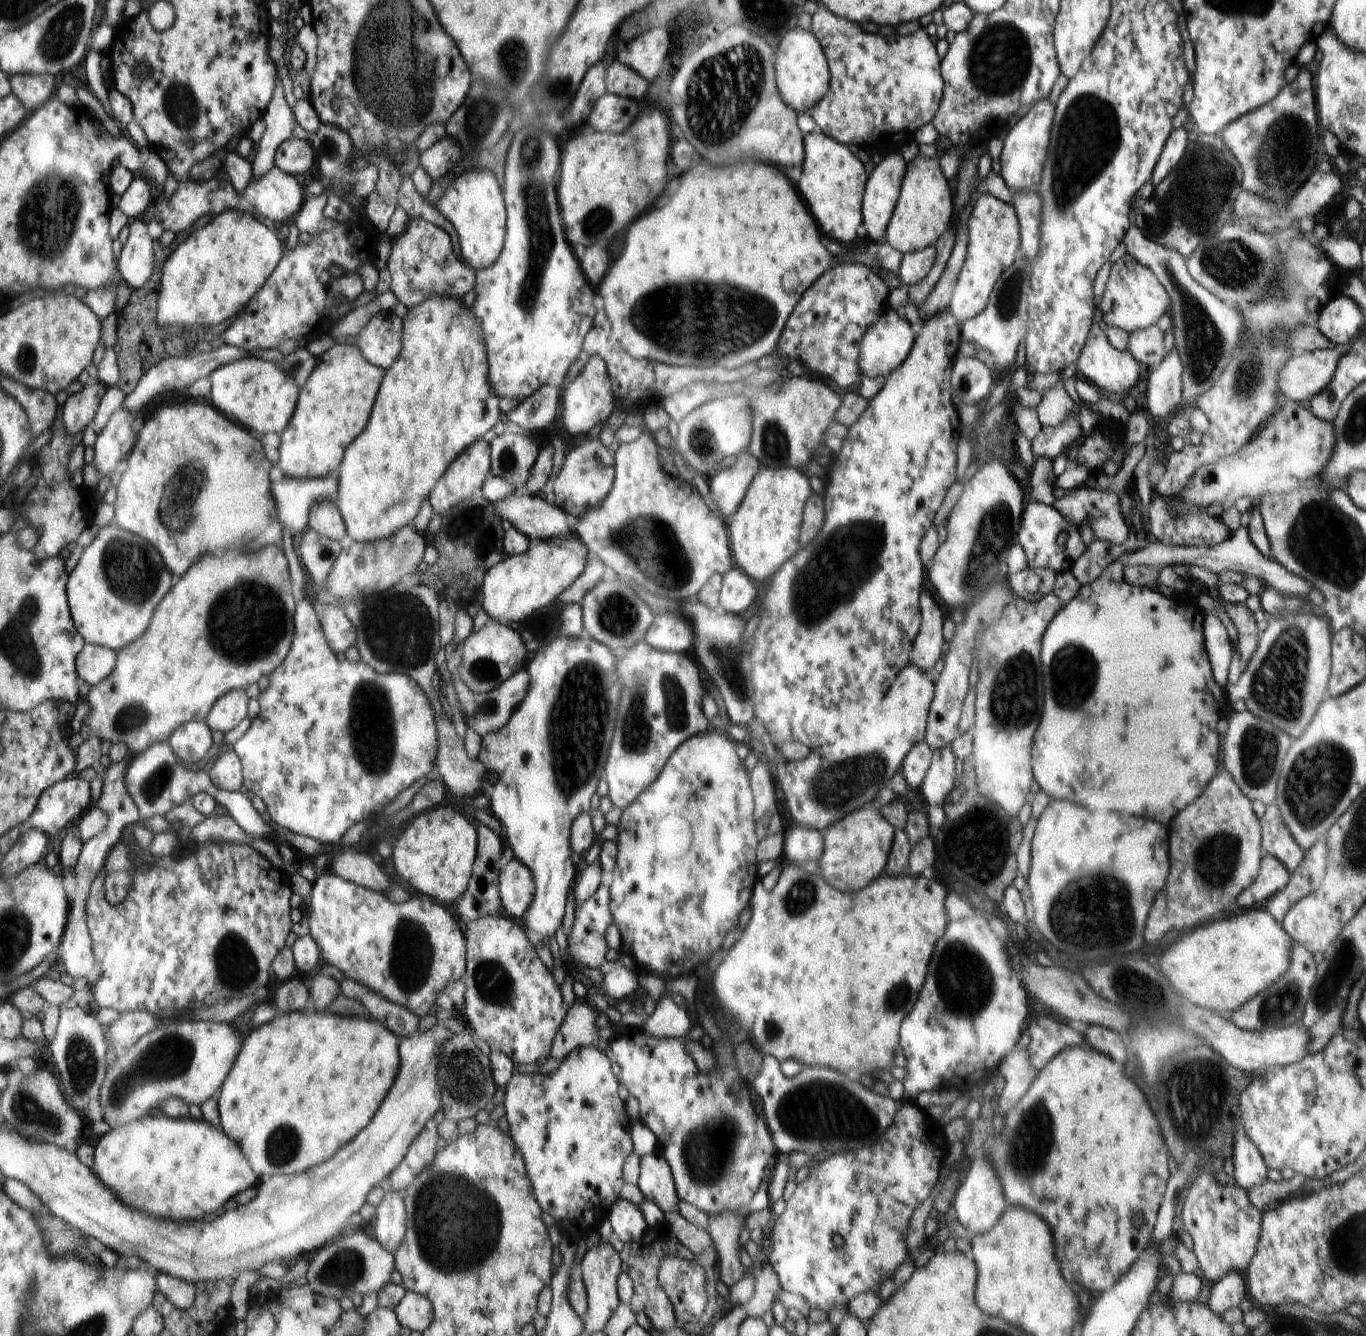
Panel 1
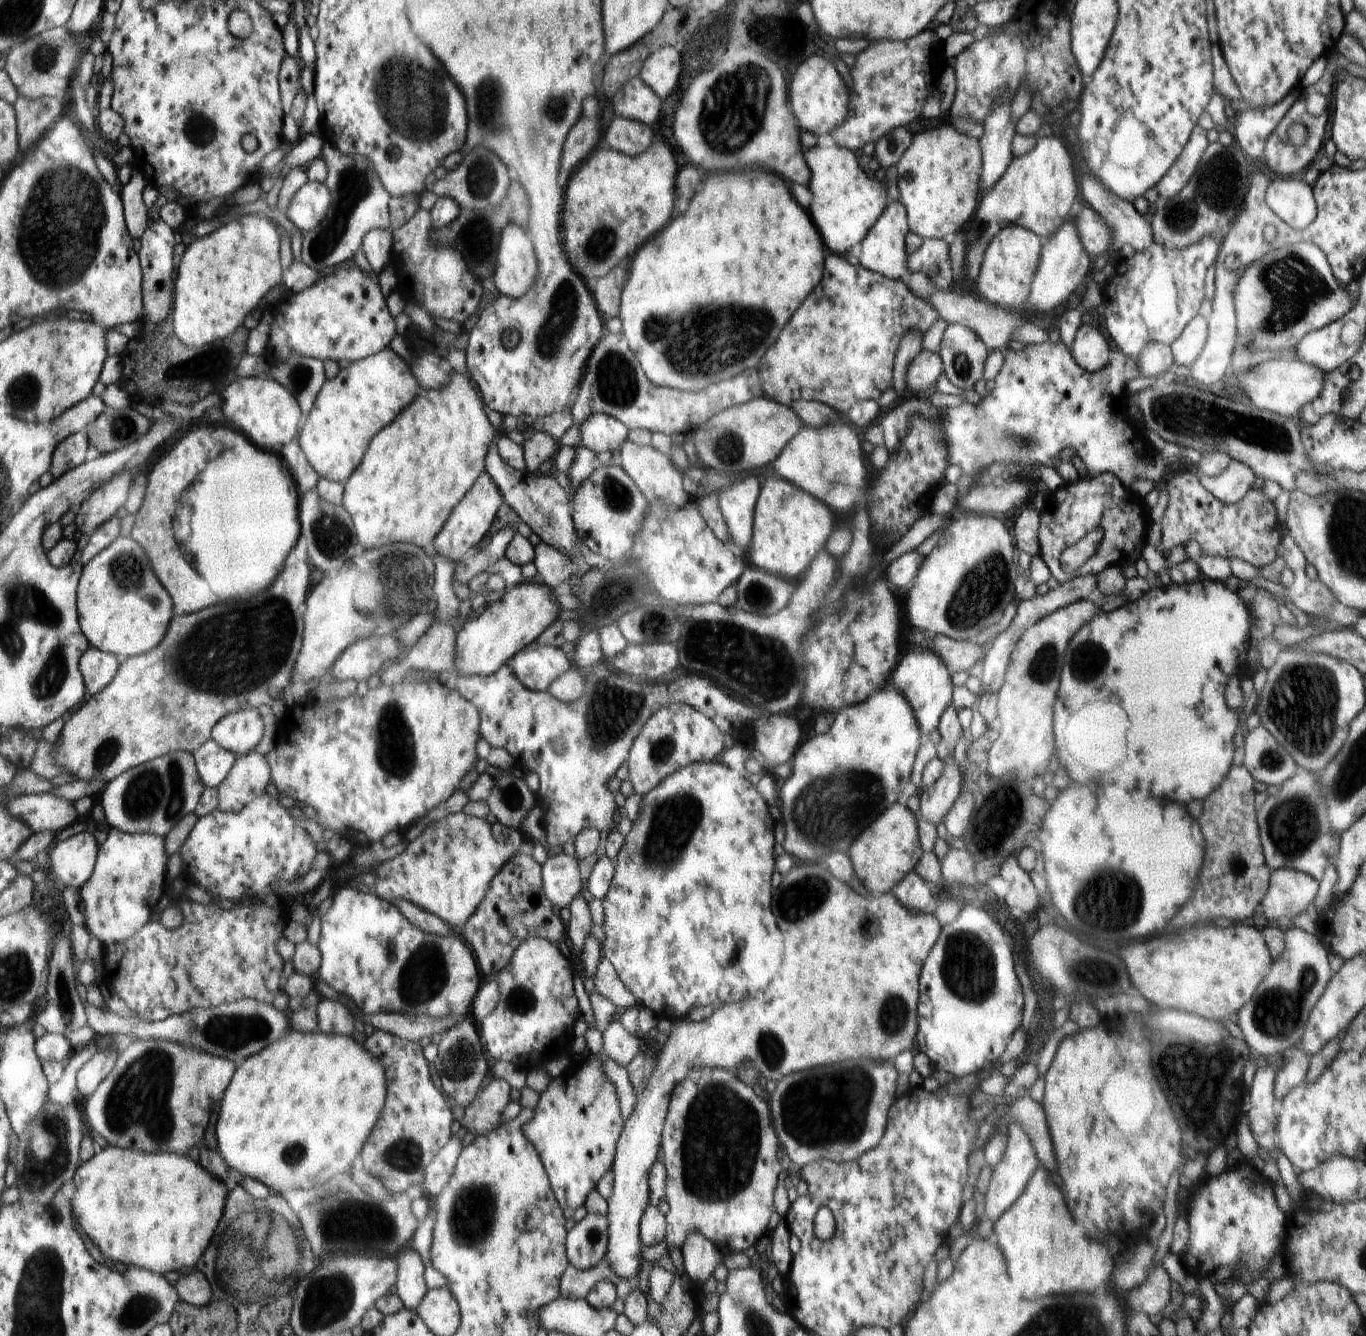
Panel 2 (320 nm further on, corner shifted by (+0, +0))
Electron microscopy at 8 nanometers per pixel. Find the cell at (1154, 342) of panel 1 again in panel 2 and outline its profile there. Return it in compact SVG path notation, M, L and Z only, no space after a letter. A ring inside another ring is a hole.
M1196 315L1182 331L1182 334L1170 345L1173 362L1190 367L1204 348L1208 338L1208 317Z

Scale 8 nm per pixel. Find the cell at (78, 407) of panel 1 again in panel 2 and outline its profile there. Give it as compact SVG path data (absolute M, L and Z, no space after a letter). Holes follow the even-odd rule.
M82 432L71 434L66 440L57 444L49 470L53 478L60 478L65 472L80 466L85 461L88 445L89 438Z

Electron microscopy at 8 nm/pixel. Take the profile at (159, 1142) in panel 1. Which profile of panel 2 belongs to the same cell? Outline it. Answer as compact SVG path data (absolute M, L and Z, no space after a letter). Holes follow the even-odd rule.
M109 1146L108 1148L102 1149L100 1154L95 1154L90 1160L87 1160L83 1163L73 1176L73 1195L71 1200L71 1212L75 1220L72 1220L71 1223L75 1227L76 1232L85 1239L87 1244L94 1250L96 1255L103 1255L110 1260L114 1260L117 1264L125 1265L126 1267L136 1268L146 1268L153 1273L158 1273L159 1275L165 1275L167 1272L172 1272L172 1270L178 1270L178 1268L192 1268L198 1258L204 1254L204 1250L208 1248L216 1228L218 1228L218 1222L222 1220L222 1214L224 1214L224 1207L226 1206L226 1197L230 1190L230 1187L224 1188L222 1182L218 1182L214 1178L213 1174L198 1166L198 1161L196 1157L186 1157L176 1154L144 1154L140 1150L122 1150L122 1148L116 1148Z

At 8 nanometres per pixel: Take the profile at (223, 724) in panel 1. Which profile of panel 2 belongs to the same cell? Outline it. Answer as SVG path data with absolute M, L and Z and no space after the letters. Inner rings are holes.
M252 708L242 709L222 718L222 724L214 729L214 740L238 757L244 756L262 740L264 724L262 716Z

